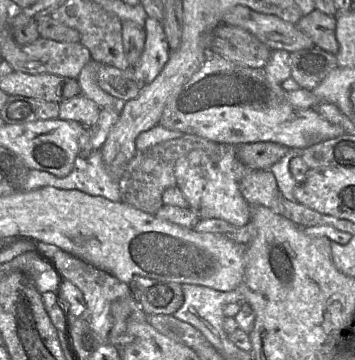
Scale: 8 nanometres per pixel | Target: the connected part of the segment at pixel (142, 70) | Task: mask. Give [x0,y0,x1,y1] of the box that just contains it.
[131,17,170,83]

